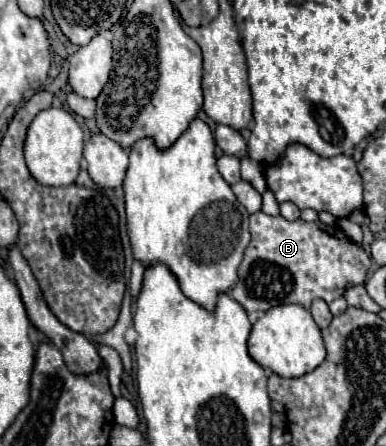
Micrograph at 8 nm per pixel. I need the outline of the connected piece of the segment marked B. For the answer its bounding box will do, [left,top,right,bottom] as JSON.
[228,212,370,312]

